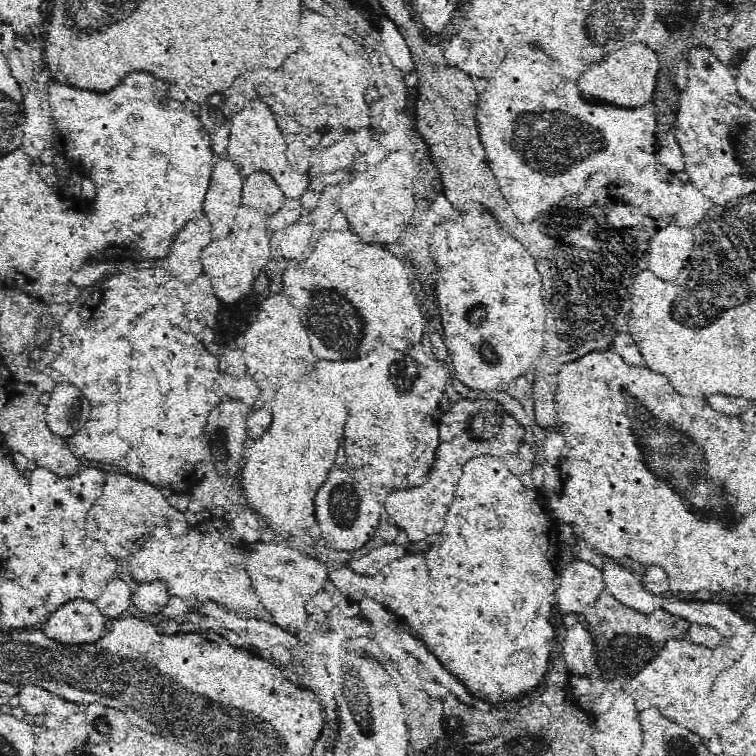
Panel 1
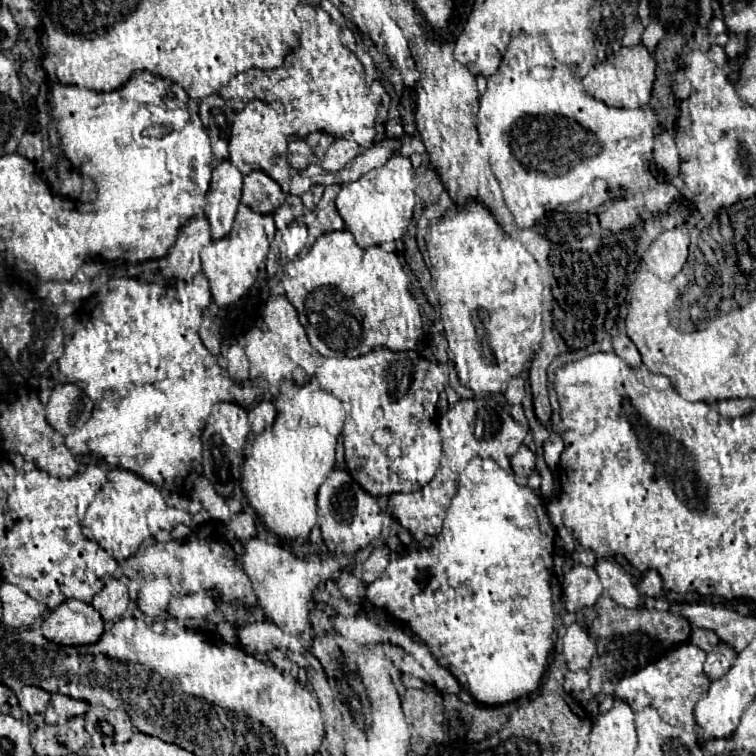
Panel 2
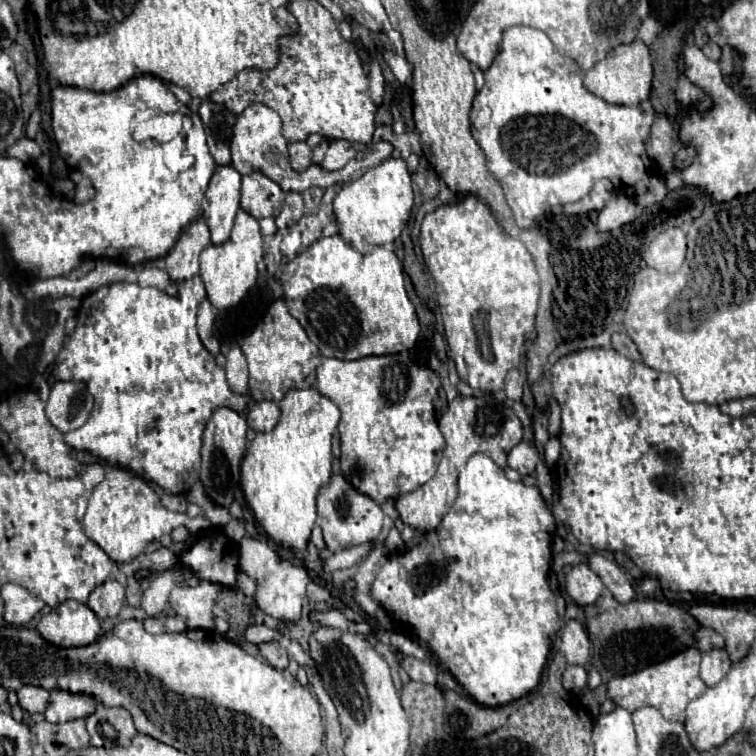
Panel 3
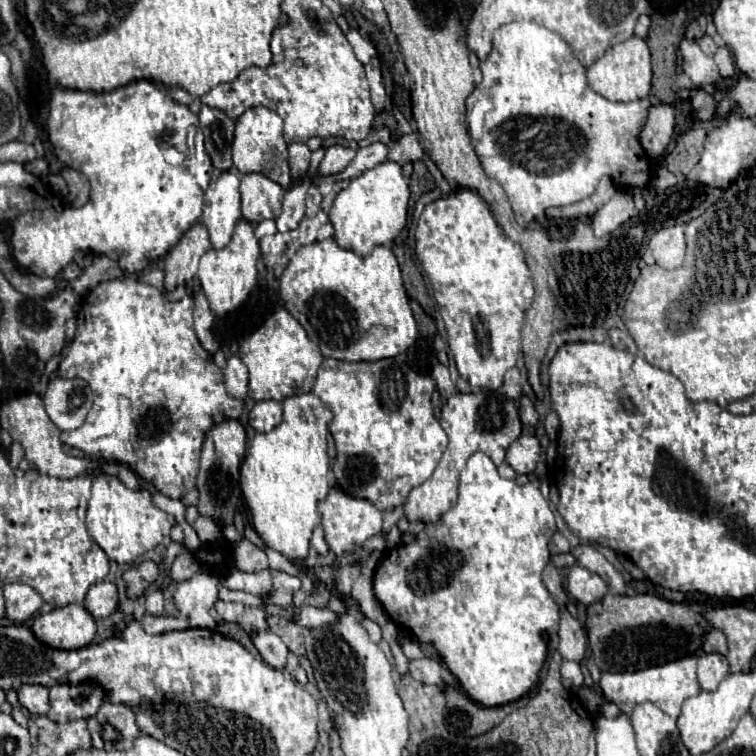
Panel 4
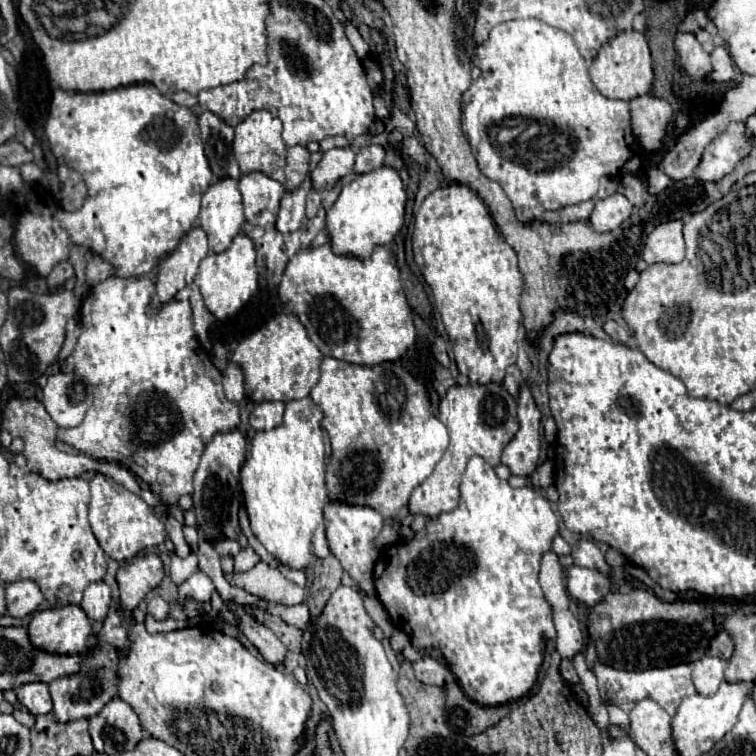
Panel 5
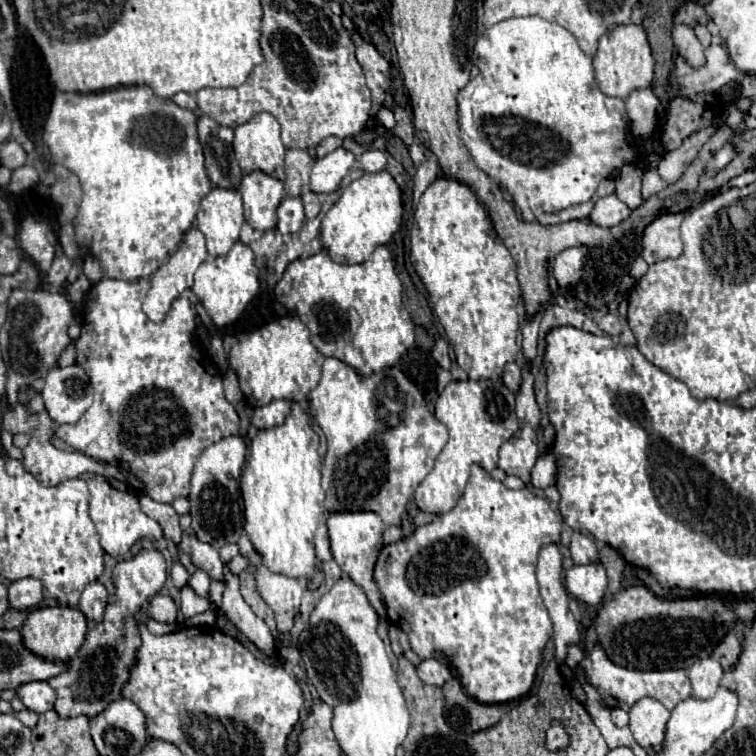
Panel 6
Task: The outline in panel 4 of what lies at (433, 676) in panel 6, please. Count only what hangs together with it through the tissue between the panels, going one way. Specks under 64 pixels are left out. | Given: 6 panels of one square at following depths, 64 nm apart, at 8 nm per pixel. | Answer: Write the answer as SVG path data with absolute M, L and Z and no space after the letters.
M423 657L417 660L410 661L410 674L420 682L428 685L444 686L444 681L441 677L443 666L432 658Z

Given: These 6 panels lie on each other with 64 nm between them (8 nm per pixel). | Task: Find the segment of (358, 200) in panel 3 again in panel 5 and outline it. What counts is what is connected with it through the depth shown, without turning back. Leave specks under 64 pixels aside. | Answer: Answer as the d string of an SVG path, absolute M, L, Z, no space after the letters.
M380 166L368 174L358 174L342 188L338 200L326 212L326 226L334 252L364 260L376 246L390 244L404 224L406 198L404 182L392 166Z

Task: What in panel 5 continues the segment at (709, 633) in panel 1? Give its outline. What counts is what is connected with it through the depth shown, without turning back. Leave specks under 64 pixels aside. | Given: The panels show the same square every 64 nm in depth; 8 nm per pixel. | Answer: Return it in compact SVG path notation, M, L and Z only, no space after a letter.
M720 630L720 634L716 634L716 638L712 638L712 646L708 648L708 654L728 660L732 656L732 650L734 650L734 644L732 644L728 632Z

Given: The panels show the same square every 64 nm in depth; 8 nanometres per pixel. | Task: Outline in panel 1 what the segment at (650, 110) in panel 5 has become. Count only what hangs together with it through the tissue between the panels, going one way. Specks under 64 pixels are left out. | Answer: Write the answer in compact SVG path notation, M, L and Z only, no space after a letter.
M670 134L660 140L656 154L658 154L658 162L660 162L666 170L676 172L676 174L684 170L684 158L682 158L682 154L680 154L680 148L678 148L676 140L674 140Z

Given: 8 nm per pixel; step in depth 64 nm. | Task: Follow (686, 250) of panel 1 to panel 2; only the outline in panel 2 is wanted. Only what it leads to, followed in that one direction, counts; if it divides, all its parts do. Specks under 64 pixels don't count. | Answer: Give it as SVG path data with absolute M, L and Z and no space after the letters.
M682 228L664 230L654 238L654 242L650 244L644 256L646 268L662 280L672 278L674 274L680 272L680 268L686 262L688 242L690 242L690 236L686 230Z

